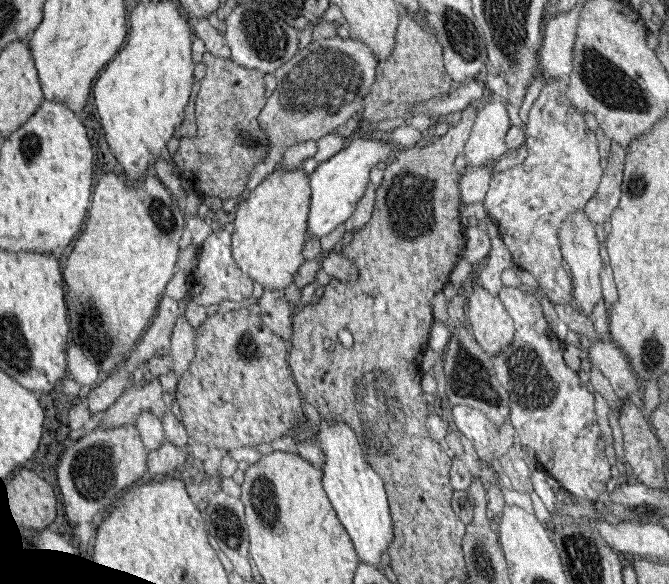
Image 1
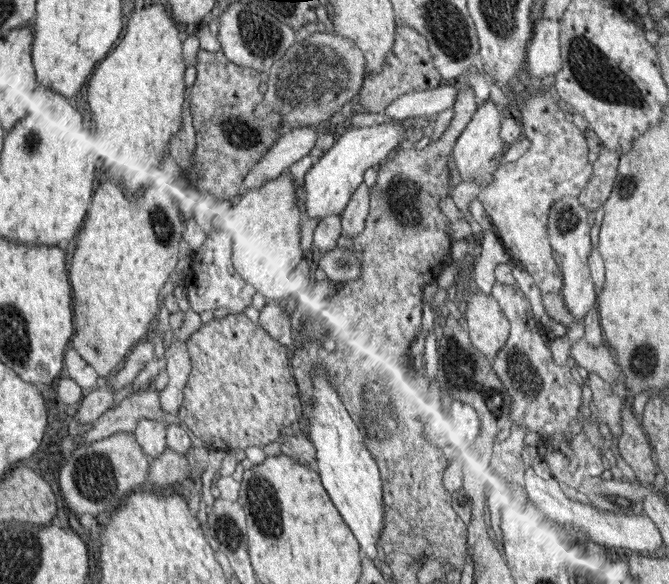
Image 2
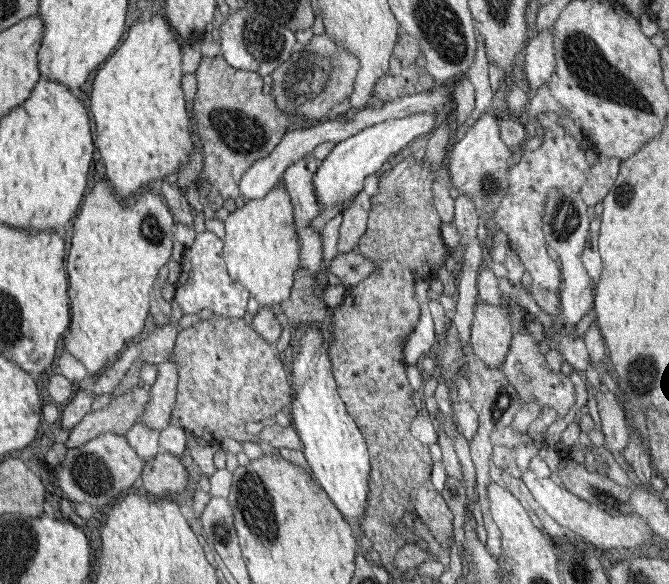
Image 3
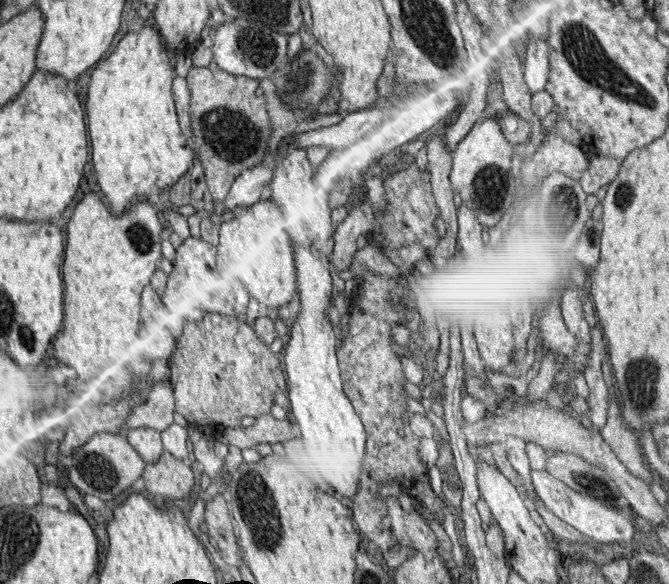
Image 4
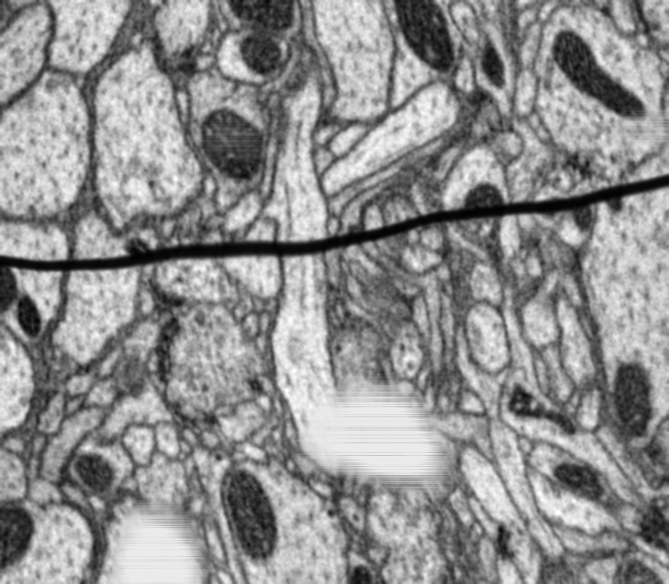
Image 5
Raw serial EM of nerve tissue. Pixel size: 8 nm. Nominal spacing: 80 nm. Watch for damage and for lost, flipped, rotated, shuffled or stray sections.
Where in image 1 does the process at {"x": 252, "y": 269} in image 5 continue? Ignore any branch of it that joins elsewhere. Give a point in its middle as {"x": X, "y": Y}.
{"x": 270, "y": 224}

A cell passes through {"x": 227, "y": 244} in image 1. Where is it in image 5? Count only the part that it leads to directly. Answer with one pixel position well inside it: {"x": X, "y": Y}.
{"x": 189, "y": 274}

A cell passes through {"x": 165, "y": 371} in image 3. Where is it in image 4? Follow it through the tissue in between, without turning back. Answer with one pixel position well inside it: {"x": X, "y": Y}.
{"x": 156, "y": 410}

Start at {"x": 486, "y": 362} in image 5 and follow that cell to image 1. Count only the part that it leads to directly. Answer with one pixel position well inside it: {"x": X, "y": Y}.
{"x": 493, "y": 327}

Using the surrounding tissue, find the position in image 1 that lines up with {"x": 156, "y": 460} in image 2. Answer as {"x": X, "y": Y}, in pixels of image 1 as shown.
{"x": 152, "y": 457}

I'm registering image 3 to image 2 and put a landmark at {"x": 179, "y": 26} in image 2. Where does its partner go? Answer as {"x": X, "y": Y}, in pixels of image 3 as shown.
{"x": 183, "y": 29}

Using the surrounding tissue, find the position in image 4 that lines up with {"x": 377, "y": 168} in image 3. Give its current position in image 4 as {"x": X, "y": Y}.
{"x": 381, "y": 164}

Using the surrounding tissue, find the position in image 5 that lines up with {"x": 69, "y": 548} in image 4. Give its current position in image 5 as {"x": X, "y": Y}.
{"x": 64, "y": 547}

